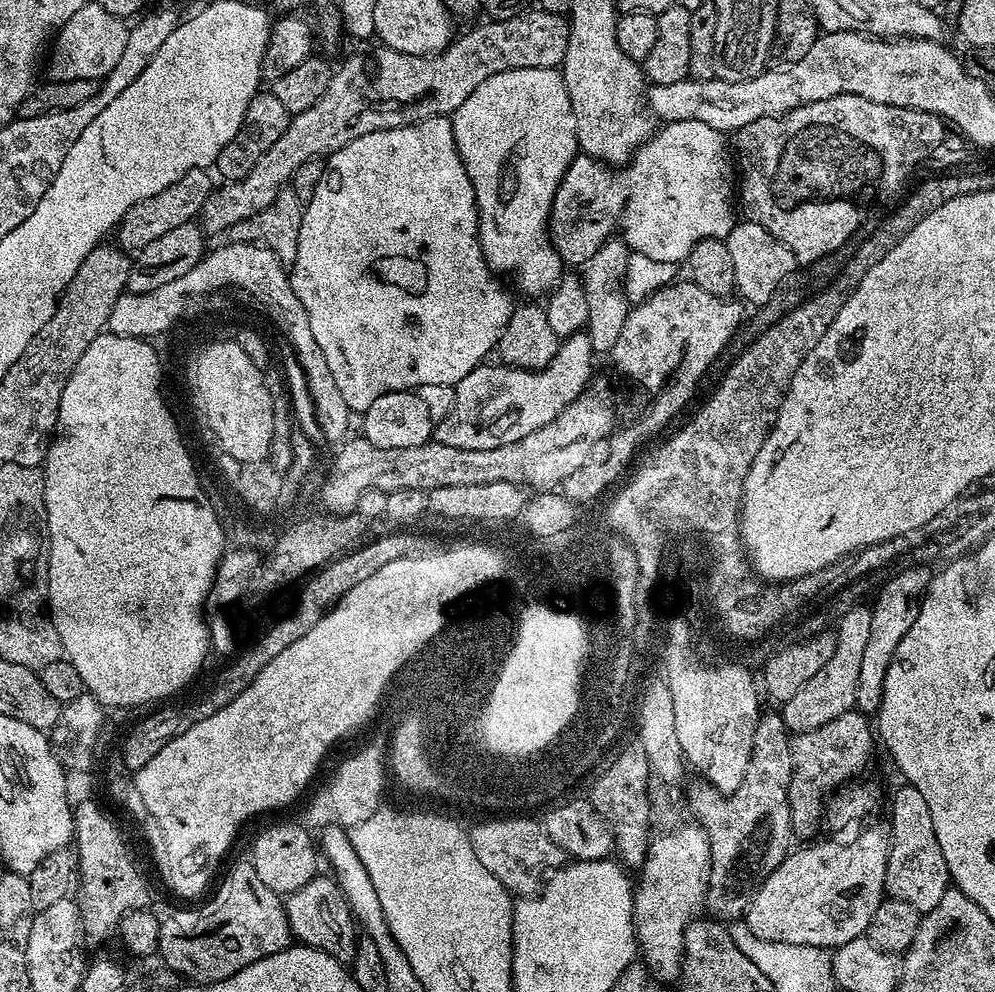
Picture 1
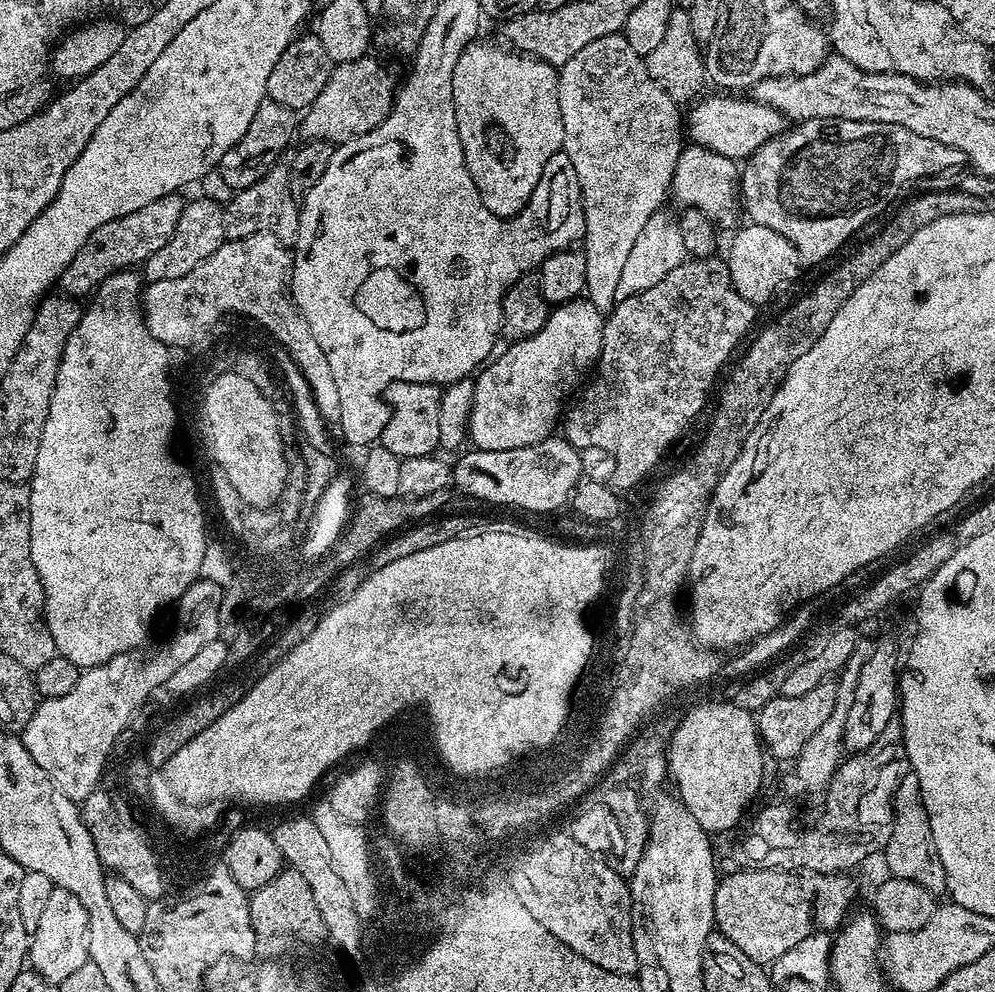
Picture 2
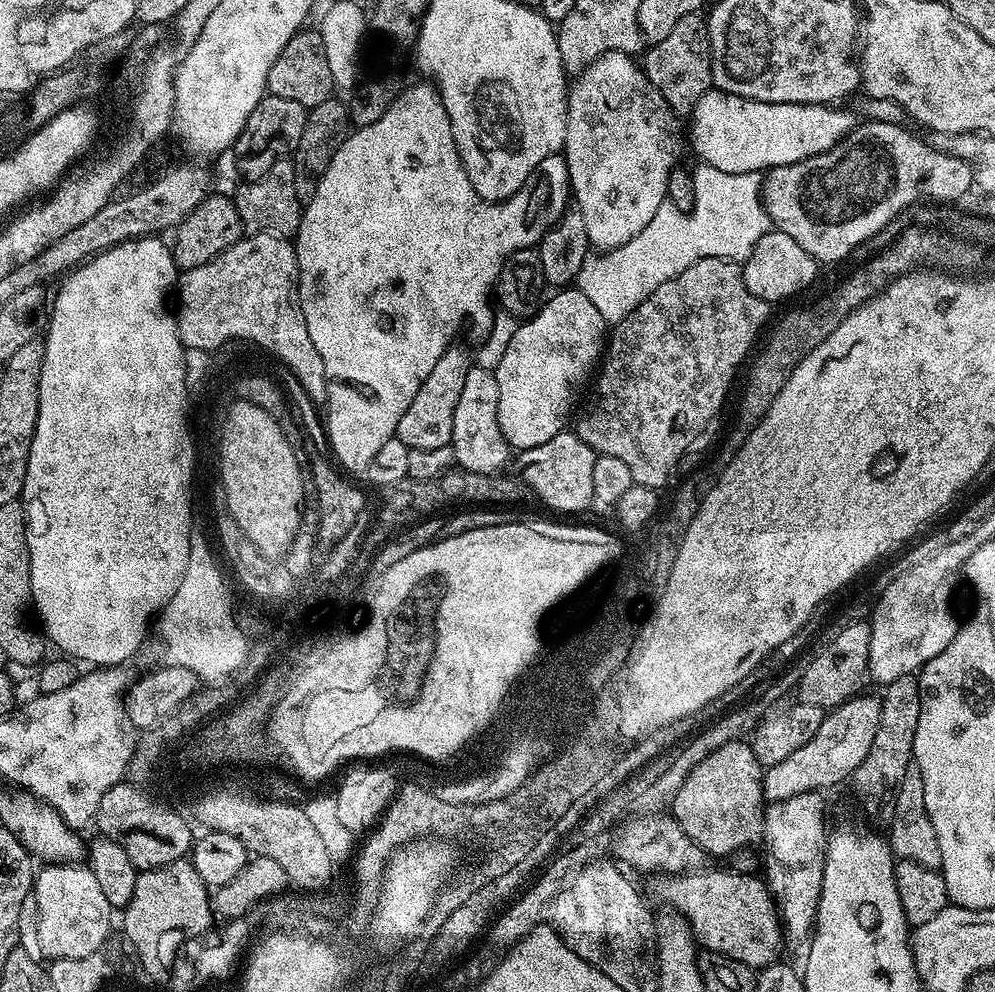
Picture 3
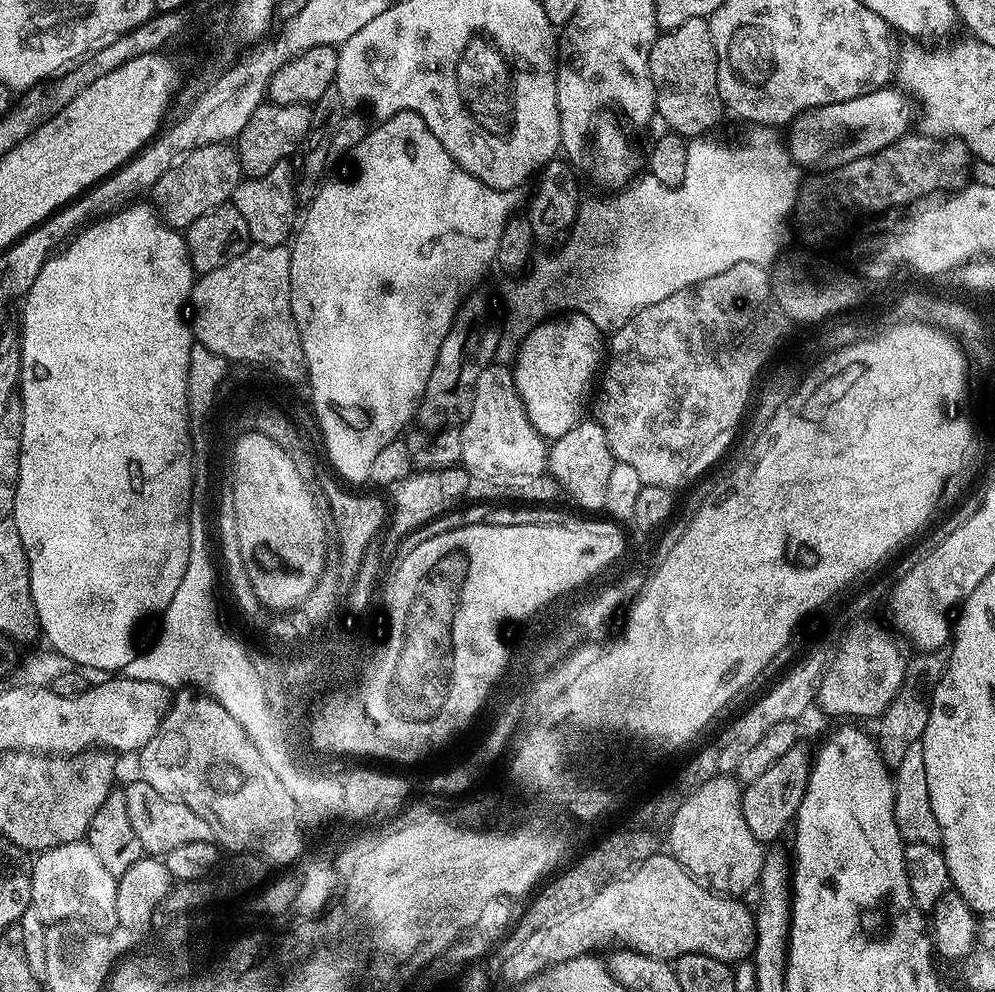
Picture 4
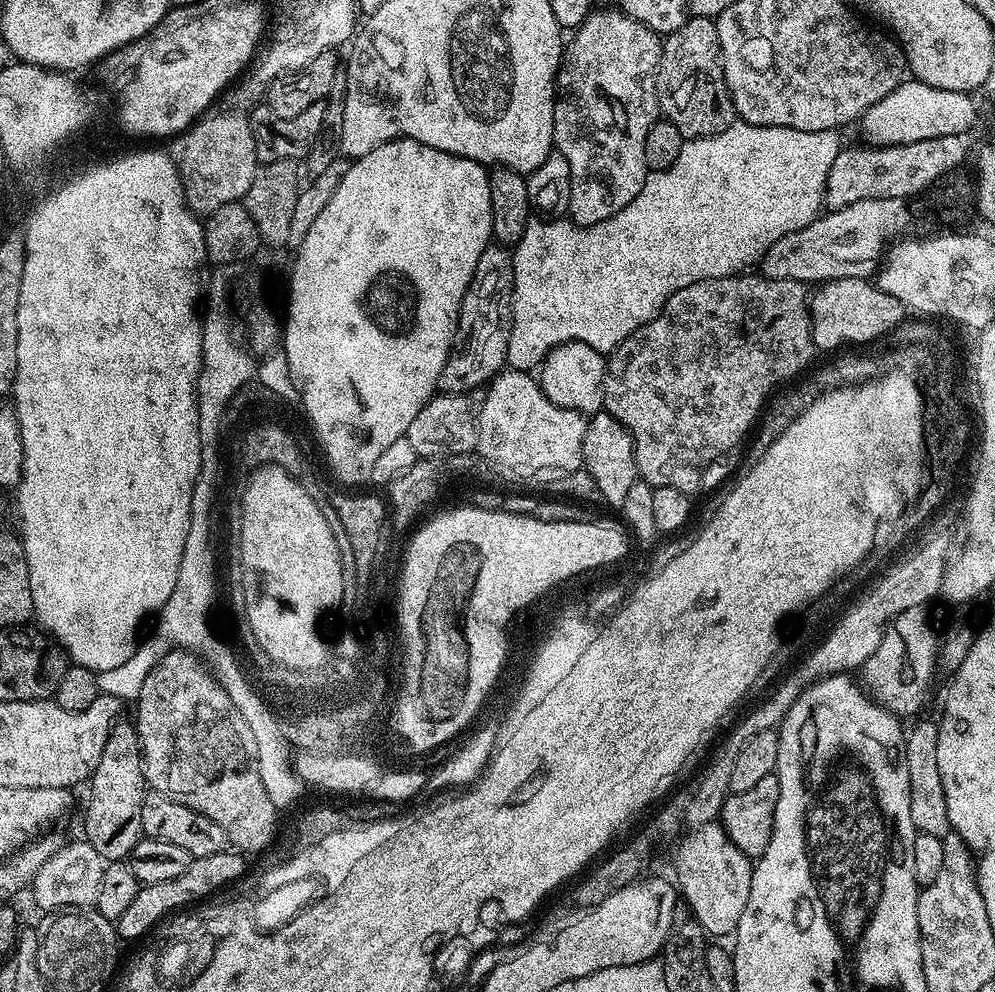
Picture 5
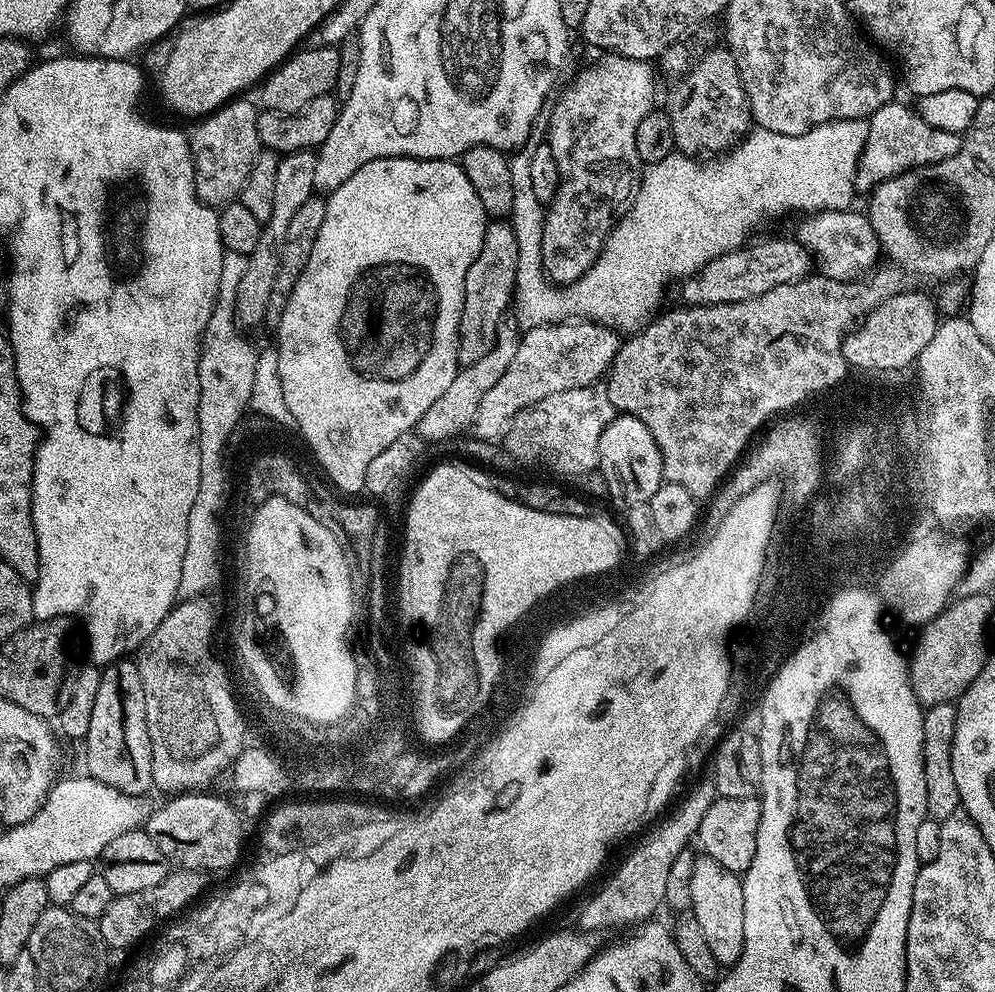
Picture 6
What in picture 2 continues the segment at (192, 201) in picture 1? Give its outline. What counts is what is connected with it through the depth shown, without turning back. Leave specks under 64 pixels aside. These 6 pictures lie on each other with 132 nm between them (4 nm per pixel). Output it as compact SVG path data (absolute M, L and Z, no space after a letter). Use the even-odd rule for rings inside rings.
M171 192L157 198L155 202L149 202L147 206L142 206L142 210L134 210L134 214L126 214L98 226L98 230L94 230L94 234L86 238L82 250L74 254L70 266L66 266L66 270L60 275L59 291L68 298L84 298L95 293L114 273L143 265L144 260L150 258L150 254L162 250L162 246L170 242L174 230L178 230L178 218L182 218L186 203L185 197L182 197L180 192Z

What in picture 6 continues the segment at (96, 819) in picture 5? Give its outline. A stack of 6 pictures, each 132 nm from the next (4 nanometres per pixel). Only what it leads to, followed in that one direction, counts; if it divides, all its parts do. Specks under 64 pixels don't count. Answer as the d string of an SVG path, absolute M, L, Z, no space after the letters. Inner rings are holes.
M118 658L103 669L98 694L94 698L94 715L90 717L90 730L84 736L82 744L85 746L84 760L88 763L87 775L101 780L106 786L114 786L128 796L144 796L148 791L153 791L152 747L146 726L146 690L142 690L135 659Z

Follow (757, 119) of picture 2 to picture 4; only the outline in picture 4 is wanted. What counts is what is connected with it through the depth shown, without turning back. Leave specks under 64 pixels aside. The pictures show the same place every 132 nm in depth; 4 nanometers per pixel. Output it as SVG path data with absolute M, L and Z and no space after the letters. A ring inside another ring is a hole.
M895 87L876 88L870 94L850 98L850 102L834 102L830 106L803 112L787 129L788 153L801 169L832 168L838 170L858 158L866 158L895 140L909 135L914 124L914 104Z

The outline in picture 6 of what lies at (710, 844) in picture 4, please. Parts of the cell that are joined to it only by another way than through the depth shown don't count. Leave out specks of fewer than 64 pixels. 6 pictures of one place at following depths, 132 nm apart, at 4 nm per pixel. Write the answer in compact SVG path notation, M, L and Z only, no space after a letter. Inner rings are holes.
M707 858L697 859L694 866L694 878L690 878L690 913L698 922L706 943L720 966L737 964L742 958L744 931L744 881L739 875L726 866L718 866L718 862Z

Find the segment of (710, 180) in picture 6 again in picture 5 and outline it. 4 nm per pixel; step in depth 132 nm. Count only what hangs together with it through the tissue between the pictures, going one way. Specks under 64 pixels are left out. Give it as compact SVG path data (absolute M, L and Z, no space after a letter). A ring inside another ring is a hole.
M737 118L733 124L726 126L726 130L722 130L722 134L703 136L693 140L685 139L682 150L678 153L678 158L674 158L672 165L661 172L649 171L642 190L638 190L638 198L634 198L634 202L622 206L618 214L602 222L582 228L568 218L529 219L526 230L522 230L522 238L511 249L514 286L512 287L512 325L510 326L507 367L517 372L531 373L544 363L544 357L548 355L550 349L555 348L557 344L563 344L565 340L581 340L588 346L594 346L594 350L610 354L619 344L626 342L626 338L630 338L634 330L638 330L643 324L657 316L664 309L665 302L678 290L694 282L702 282L706 278L722 278L743 273L751 269L748 268L751 264L752 267L759 265L766 250L770 250L770 246L774 246L778 238L794 230L802 230L802 226L810 226L810 222L814 222L816 217L821 215L825 207L826 178L830 174L830 166L834 158L842 147L840 135L841 133L836 130L807 132L778 126L754 126Z

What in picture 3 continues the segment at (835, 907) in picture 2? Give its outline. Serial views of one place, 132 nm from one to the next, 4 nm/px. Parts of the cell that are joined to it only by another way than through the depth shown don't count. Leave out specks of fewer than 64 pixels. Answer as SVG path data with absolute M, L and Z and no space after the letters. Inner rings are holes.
M708 871L669 875L664 884L665 902L688 921L701 949L761 970L781 955L782 945L782 925L767 884L756 874Z

